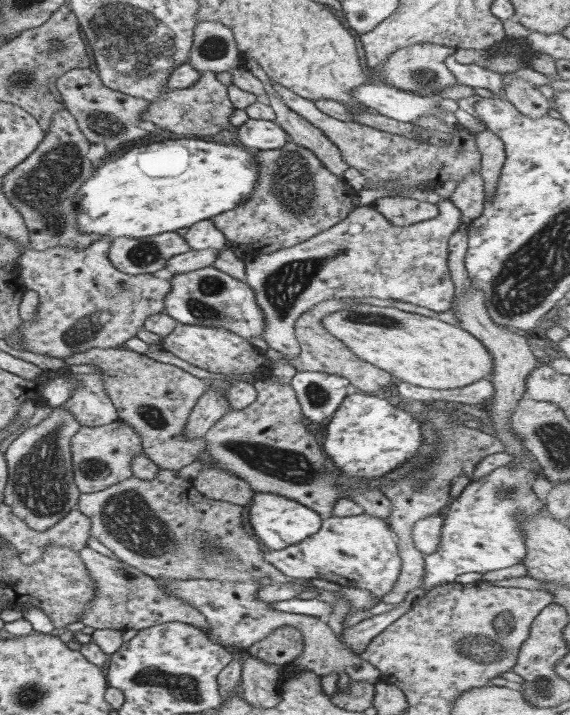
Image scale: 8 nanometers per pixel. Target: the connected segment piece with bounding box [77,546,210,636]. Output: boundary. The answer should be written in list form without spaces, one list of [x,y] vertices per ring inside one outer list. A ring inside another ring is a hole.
[[[86,546],[77,552],[77,556],[85,566],[85,572],[89,574],[89,582],[93,584],[94,597],[83,607],[83,613],[79,617],[79,622],[85,627],[122,631],[134,628],[140,631],[165,622],[181,622],[200,629],[206,636],[210,632],[205,618],[197,609],[163,589],[163,584],[168,580],[153,579],[138,572],[137,568],[129,567],[127,563],[97,554]]]

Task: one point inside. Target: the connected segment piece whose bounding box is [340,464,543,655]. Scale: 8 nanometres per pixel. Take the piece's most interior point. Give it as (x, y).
(481, 532)

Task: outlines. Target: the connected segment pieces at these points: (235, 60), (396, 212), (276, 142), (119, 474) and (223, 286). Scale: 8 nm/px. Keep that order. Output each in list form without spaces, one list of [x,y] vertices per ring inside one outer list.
[[[199,22],[193,27],[193,38],[188,50],[187,65],[191,65],[200,74],[202,72],[220,73],[231,71],[242,63],[232,35],[232,30],[217,22]]]
[[[383,197],[369,204],[379,215],[385,217],[394,227],[429,220],[437,215],[437,208],[427,202],[418,202],[406,197]]]
[[[247,119],[237,127],[237,140],[247,150],[273,150],[287,144],[287,134],[274,121]]]
[[[116,418],[109,424],[80,426],[69,441],[73,480],[81,493],[97,492],[112,484],[119,484],[131,475],[132,458],[142,451],[140,438],[131,426]]]
[[[209,265],[191,272],[173,274],[169,282],[170,291],[165,295],[163,312],[176,322],[227,328],[229,332],[246,341],[255,336],[261,337],[264,331],[264,316],[256,305],[253,289],[244,281]]]

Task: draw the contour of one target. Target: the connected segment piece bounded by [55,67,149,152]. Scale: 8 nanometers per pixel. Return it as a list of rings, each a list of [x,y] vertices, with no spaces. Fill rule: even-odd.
[[[87,67],[65,72],[55,81],[55,87],[65,110],[73,115],[79,131],[89,144],[103,143],[106,152],[115,152],[116,148],[125,148],[125,144],[132,145],[134,140],[147,136],[138,124],[142,121],[140,114],[147,110],[149,103],[106,88],[98,74]]]

